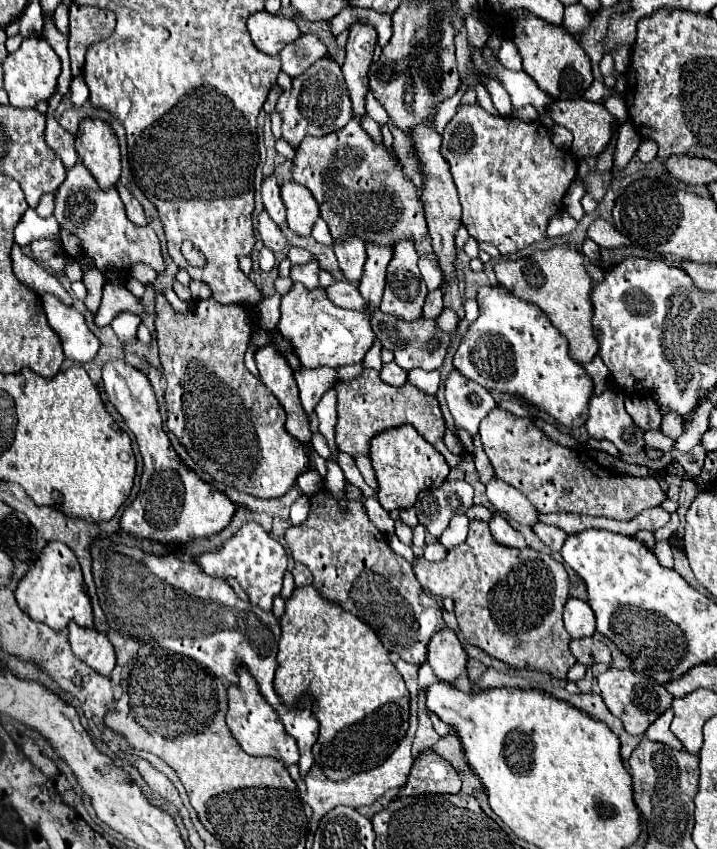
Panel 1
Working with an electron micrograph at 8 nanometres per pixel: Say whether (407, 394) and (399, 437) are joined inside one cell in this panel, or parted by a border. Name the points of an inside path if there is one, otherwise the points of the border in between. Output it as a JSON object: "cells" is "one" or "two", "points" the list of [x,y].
{"cells":"two","points":[[368,455],[370,441],[373,439],[373,436],[389,428],[411,425],[445,457],[450,468]]}

